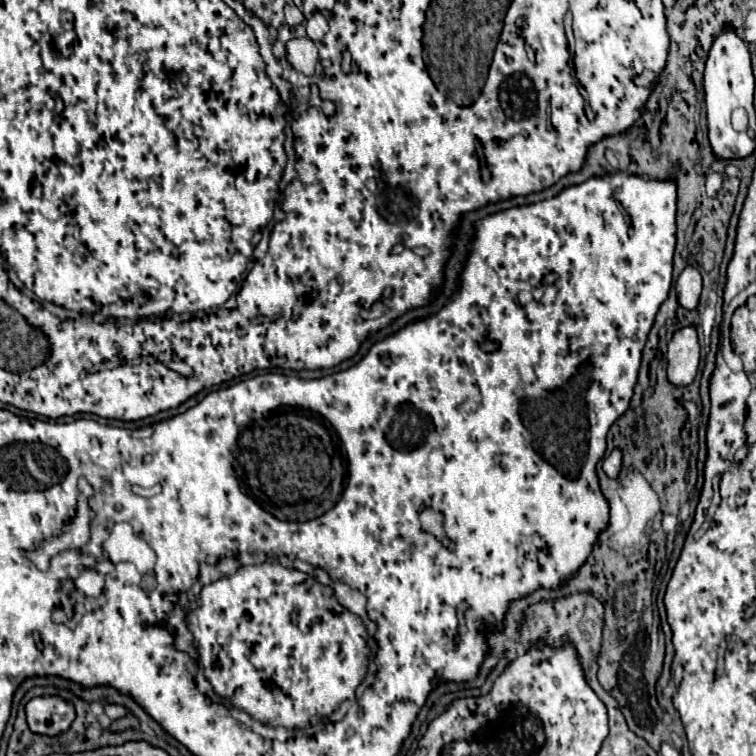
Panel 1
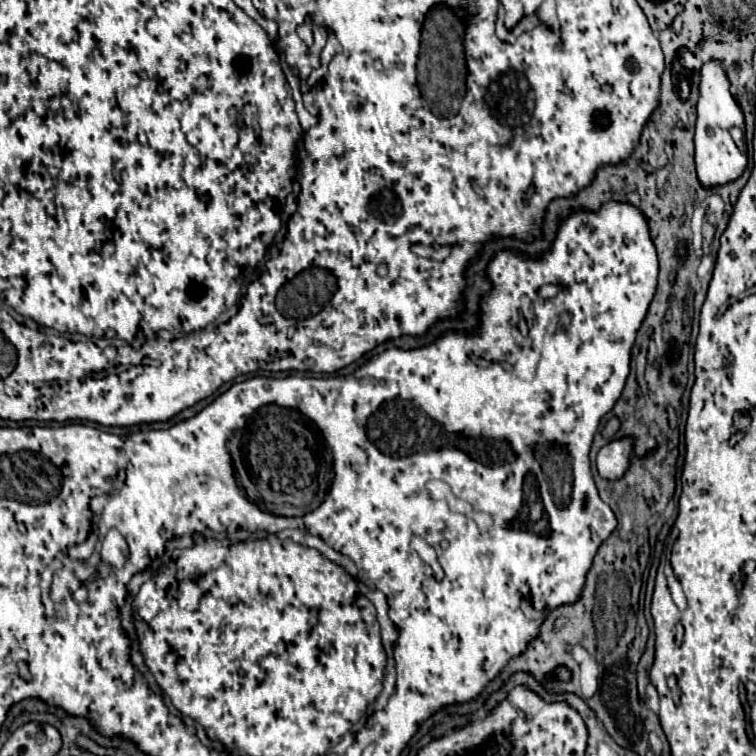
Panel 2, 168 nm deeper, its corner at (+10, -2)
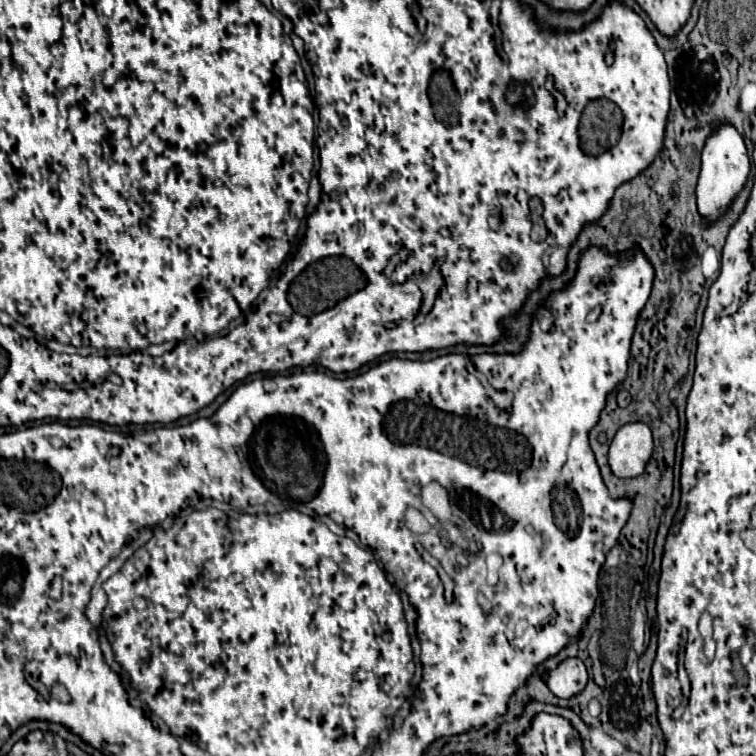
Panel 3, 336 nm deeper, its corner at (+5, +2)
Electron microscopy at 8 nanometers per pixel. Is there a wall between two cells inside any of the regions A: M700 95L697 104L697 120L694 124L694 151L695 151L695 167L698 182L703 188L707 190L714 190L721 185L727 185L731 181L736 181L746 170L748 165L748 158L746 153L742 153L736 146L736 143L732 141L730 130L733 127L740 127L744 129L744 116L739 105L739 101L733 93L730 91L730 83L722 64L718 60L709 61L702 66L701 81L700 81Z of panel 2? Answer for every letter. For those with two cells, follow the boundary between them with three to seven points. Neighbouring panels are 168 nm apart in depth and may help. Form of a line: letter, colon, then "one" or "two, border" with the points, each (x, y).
A: one

